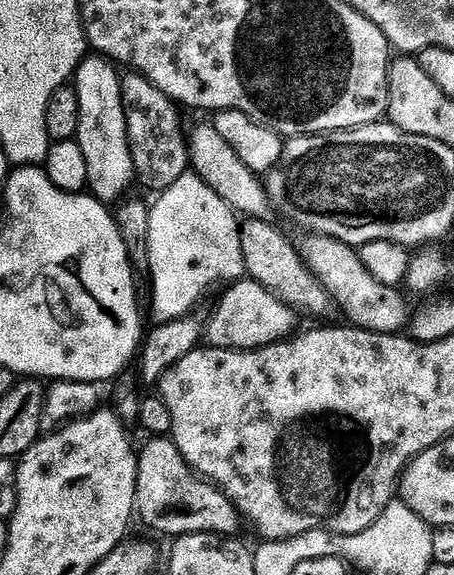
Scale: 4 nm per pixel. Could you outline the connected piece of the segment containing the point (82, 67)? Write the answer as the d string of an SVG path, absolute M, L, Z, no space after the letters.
M86 56L74 71L73 81L78 95L76 140L80 144L80 152L84 152L84 160L88 160L88 190L99 202L110 204L110 201L113 203L119 199L129 182L136 178L122 103L122 80L119 71L107 59Z

